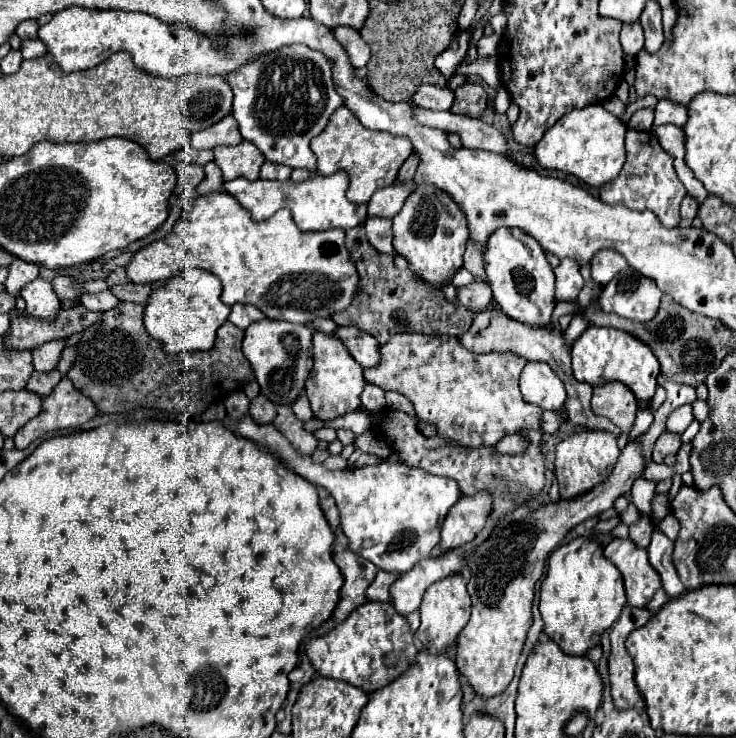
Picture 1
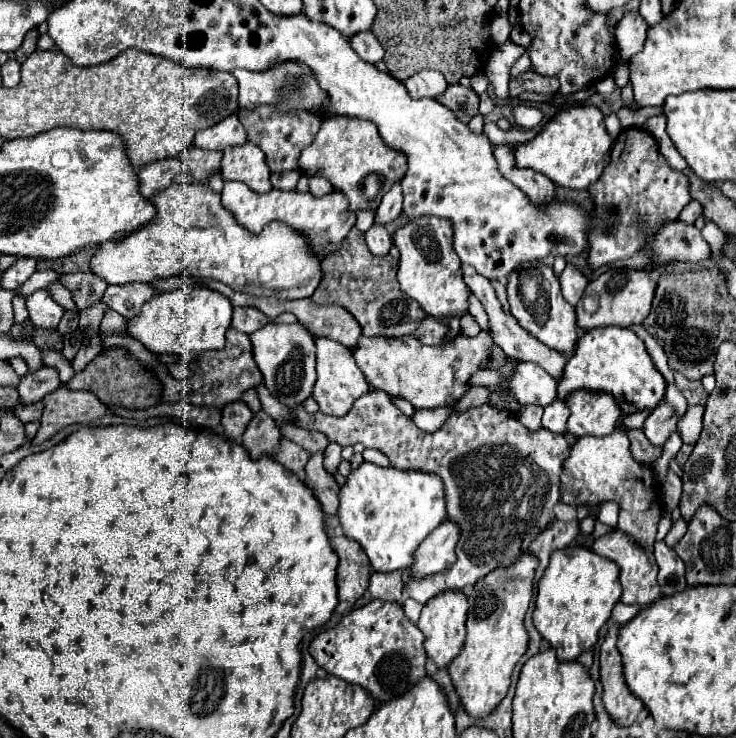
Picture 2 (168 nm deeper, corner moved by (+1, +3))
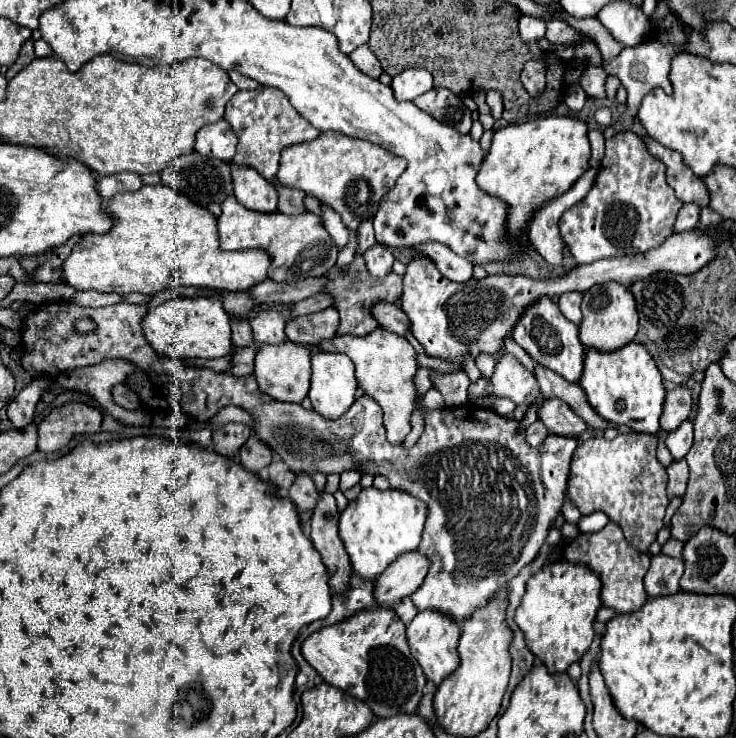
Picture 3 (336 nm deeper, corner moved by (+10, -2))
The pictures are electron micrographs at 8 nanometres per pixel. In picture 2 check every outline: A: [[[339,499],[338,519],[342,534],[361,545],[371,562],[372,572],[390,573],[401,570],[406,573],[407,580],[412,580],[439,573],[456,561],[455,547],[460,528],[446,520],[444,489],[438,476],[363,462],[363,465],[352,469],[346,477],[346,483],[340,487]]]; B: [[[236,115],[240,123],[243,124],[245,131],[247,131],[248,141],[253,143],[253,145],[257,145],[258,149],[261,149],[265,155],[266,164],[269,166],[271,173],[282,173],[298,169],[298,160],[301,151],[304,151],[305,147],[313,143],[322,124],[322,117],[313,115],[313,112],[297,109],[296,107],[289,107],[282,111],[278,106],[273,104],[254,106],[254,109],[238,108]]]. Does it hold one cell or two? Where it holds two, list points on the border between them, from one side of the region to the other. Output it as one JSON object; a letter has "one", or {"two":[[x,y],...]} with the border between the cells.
{"A":{"two":[[445,520],[414,549],[413,559],[406,573]]},"B":"one"}

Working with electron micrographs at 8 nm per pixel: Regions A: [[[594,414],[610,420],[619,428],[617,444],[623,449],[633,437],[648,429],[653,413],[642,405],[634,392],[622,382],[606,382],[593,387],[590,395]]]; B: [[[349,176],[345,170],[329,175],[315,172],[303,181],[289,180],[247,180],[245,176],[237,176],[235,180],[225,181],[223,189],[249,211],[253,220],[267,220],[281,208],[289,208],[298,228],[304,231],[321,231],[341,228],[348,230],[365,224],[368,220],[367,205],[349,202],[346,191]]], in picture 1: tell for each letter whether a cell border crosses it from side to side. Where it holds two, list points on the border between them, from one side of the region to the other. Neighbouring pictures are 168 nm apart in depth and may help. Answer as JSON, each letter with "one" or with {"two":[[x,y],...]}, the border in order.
{"A":{"two":[[640,405],[636,410],[633,425],[627,435],[630,439]]},"B":"one"}

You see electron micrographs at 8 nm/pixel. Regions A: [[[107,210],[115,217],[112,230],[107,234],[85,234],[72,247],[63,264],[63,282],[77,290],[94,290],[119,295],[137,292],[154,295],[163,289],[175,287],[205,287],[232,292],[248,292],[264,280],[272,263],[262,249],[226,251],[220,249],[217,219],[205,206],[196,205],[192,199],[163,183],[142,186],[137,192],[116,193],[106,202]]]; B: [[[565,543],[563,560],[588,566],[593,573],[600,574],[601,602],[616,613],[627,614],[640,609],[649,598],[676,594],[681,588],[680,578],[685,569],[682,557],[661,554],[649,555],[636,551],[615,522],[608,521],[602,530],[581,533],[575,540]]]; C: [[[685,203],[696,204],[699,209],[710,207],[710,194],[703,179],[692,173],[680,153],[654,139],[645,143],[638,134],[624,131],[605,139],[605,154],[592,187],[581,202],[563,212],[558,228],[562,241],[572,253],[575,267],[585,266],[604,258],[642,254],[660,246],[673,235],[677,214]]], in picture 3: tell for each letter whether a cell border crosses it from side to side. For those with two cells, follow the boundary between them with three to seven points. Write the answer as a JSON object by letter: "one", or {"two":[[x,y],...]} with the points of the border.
{"A":"one","B":{"two":[[651,555],[648,569],[643,576],[644,589],[649,596]]},"C":{"two":[[645,143],[645,147],[666,167],[667,183],[675,195],[685,202]]}}

